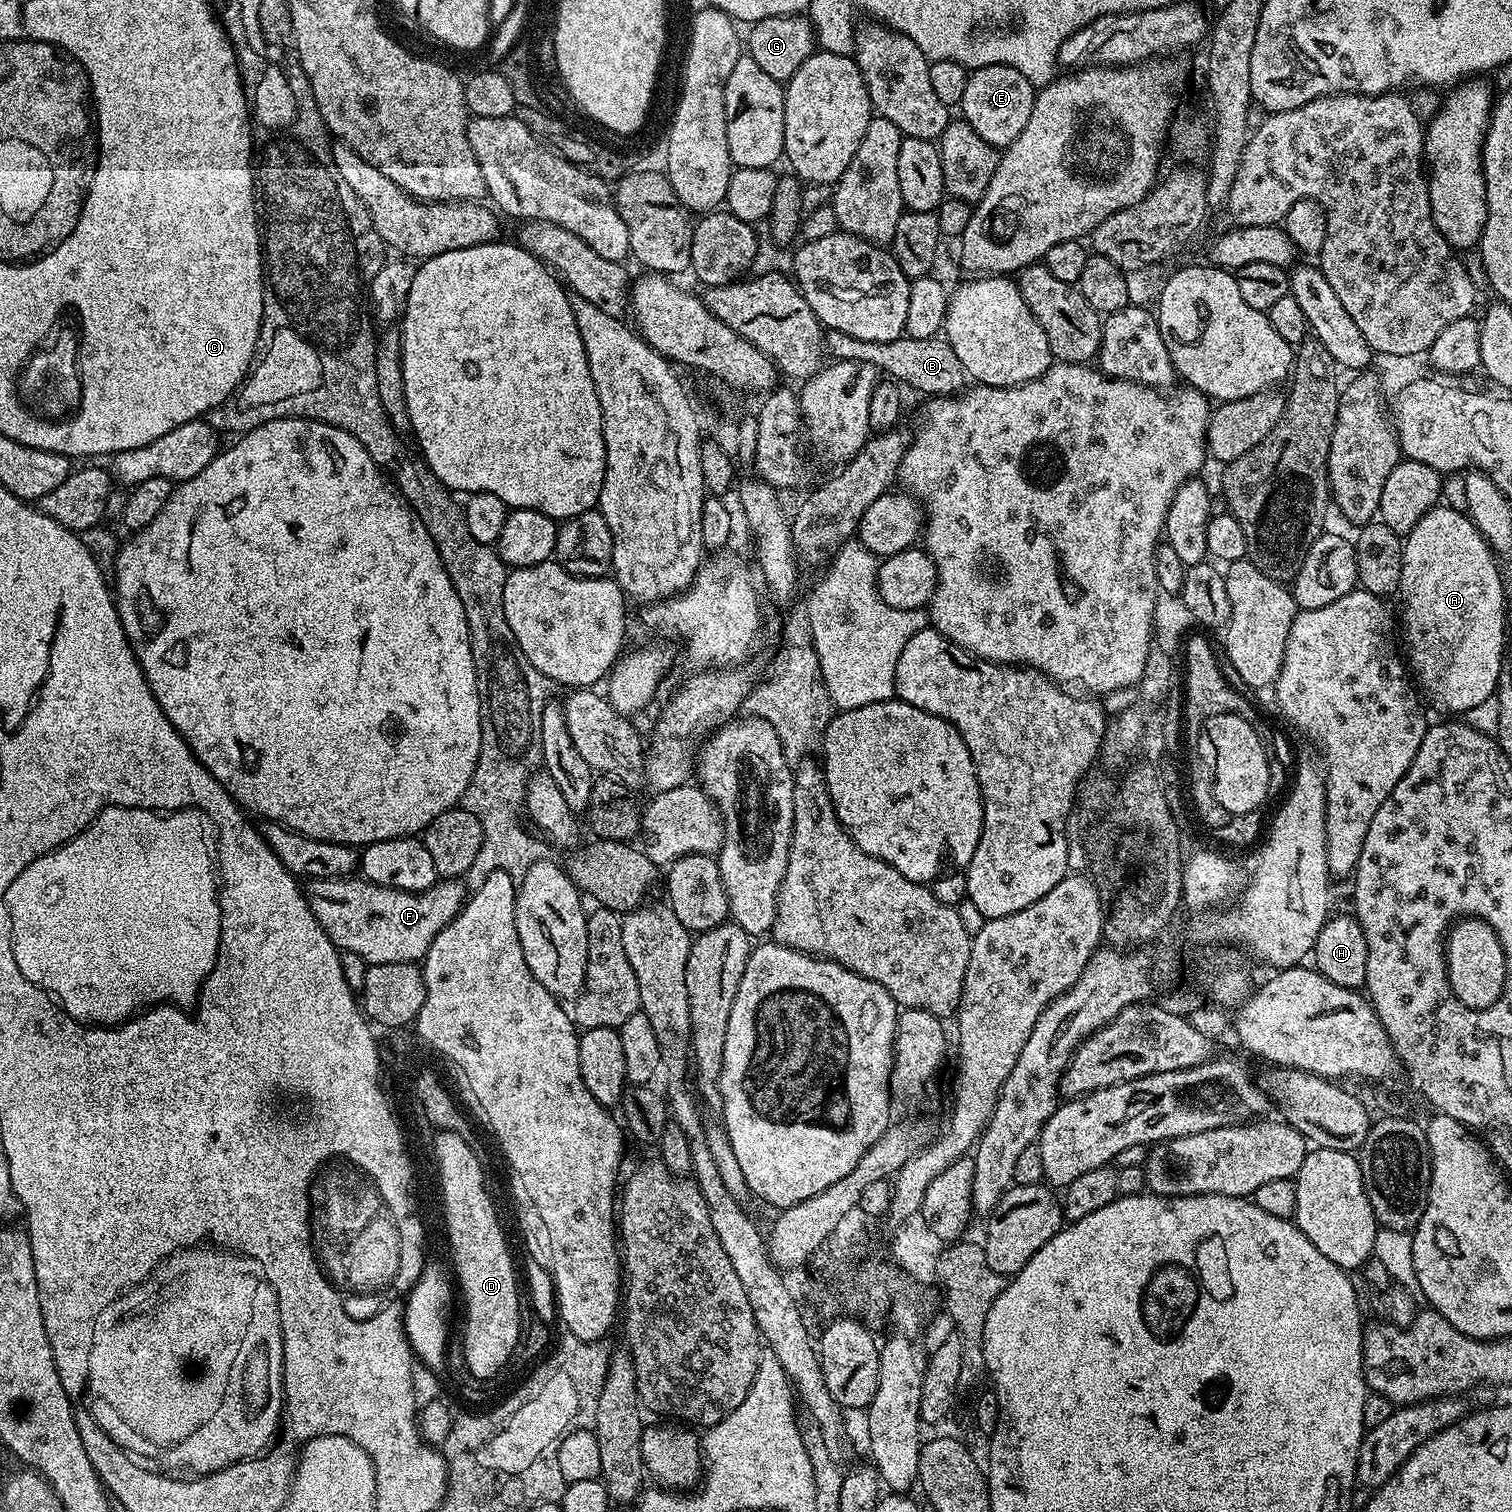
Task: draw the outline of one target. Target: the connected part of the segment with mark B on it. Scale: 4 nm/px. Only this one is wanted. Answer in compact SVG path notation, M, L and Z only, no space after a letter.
M831 330L826 336L826 352L833 361L853 360L866 362L874 366L877 373L891 378L901 385L909 384L925 397L954 396L966 384L966 373L962 362L958 362L958 354L954 354L948 341L931 336L930 338L910 338L902 335L890 342L862 342L860 338L850 338L850 334L842 334L842 330Z

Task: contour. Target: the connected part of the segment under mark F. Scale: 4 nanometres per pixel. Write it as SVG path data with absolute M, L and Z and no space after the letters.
M363 878L307 881L304 897L326 934L345 951L361 955L368 966L410 964L423 961L434 938L463 908L465 885L454 878L440 878L425 892L403 892L372 884Z

